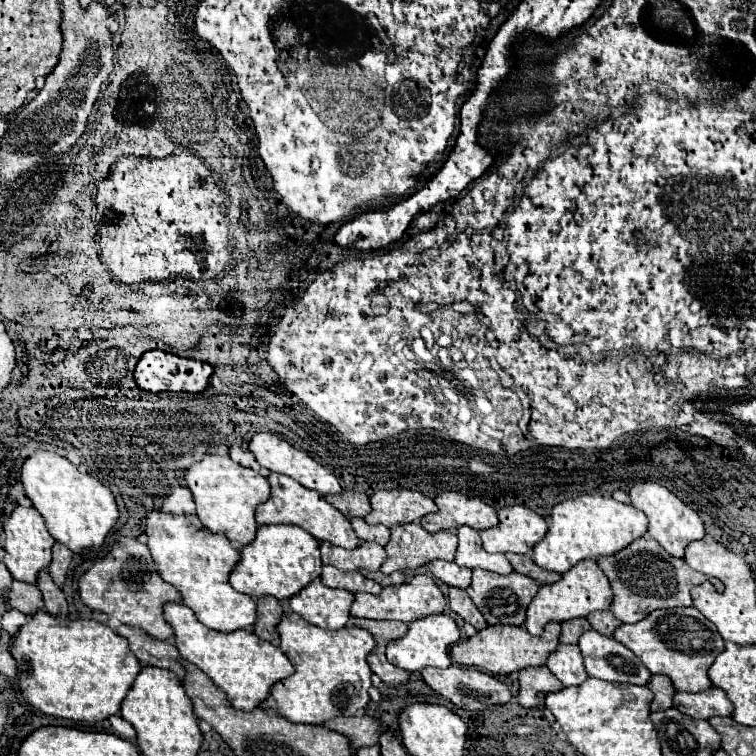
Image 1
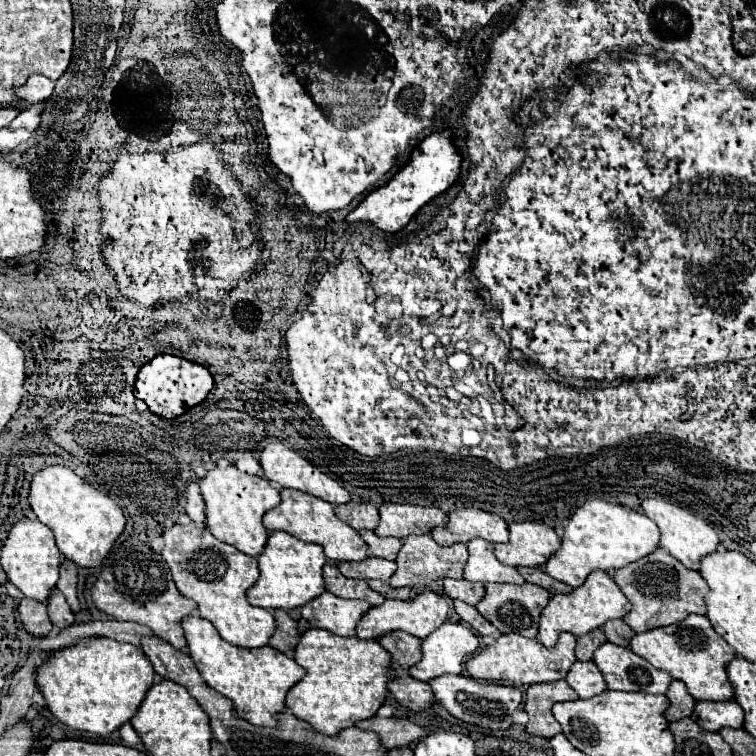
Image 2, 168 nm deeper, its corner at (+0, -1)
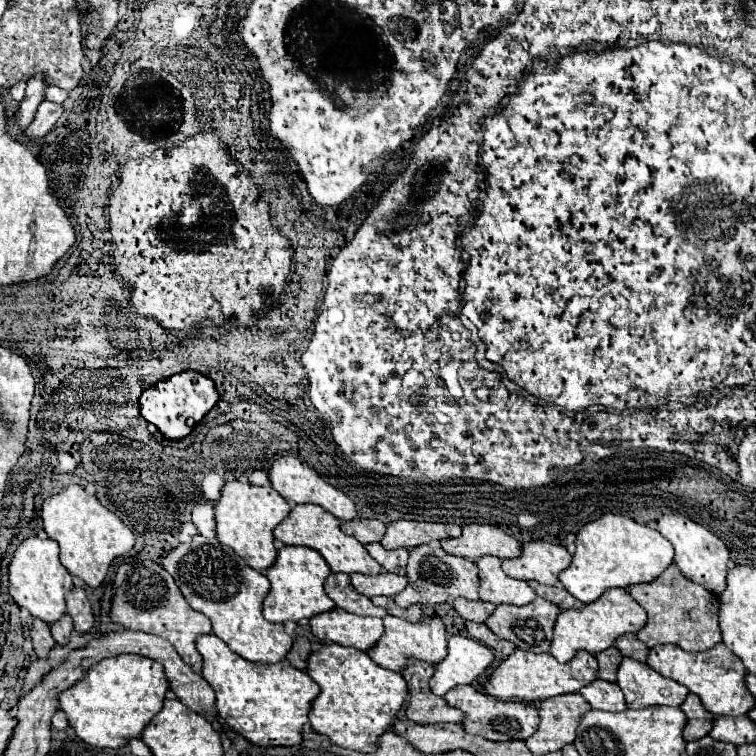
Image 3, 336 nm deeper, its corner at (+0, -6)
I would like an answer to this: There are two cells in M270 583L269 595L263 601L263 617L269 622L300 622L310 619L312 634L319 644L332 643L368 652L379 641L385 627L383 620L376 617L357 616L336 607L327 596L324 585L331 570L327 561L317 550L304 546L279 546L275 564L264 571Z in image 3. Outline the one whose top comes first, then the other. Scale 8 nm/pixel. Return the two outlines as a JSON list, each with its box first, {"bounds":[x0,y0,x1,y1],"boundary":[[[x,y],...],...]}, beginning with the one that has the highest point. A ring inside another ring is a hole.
[{"bounds":[263,546,335,622],"boundary":[[[279,546],[275,564],[264,571],[270,583],[269,595],[263,601],[263,617],[269,622],[300,622],[313,616],[330,612],[335,602],[327,596],[324,585],[331,570],[317,550],[304,546]]]},{"bounds":[310,607,385,652],"boundary":[[[337,607],[311,617],[310,629],[319,644],[338,644],[361,652],[368,652],[385,632],[381,618],[357,616]]]}]

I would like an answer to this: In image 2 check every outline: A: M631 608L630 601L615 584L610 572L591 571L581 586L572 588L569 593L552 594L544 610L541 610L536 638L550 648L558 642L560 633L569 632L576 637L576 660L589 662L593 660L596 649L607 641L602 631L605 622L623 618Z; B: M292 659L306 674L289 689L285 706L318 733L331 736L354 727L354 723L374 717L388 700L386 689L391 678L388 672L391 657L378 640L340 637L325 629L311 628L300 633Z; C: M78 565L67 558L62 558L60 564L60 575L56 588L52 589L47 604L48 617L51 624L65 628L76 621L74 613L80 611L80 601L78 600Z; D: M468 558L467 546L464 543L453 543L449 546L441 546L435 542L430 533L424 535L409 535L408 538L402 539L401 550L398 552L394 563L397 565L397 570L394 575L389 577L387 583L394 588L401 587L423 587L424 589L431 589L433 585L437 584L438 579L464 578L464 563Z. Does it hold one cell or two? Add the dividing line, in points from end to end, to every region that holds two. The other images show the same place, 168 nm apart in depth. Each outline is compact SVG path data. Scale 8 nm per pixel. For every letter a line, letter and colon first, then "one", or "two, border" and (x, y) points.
A: two, border (601, 628), (591, 629), (576, 638)
B: one
C: two, border (55, 588), (63, 595), (66, 603), (74, 612)
D: one

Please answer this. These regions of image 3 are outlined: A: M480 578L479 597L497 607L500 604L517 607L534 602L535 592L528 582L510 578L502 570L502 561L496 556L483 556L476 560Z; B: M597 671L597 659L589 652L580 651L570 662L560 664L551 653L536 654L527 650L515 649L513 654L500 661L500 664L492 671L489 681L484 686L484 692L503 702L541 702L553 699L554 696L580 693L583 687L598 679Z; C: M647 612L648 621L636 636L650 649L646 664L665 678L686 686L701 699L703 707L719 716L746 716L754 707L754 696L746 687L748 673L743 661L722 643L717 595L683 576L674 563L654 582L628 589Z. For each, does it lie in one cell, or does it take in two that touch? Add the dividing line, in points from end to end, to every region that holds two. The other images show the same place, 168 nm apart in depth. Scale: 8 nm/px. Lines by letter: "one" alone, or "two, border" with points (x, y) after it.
A: one
B: one
C: two, border (721, 643), (717, 643), (703, 651), (686, 651), (671, 643), (656, 645), (650, 649)

